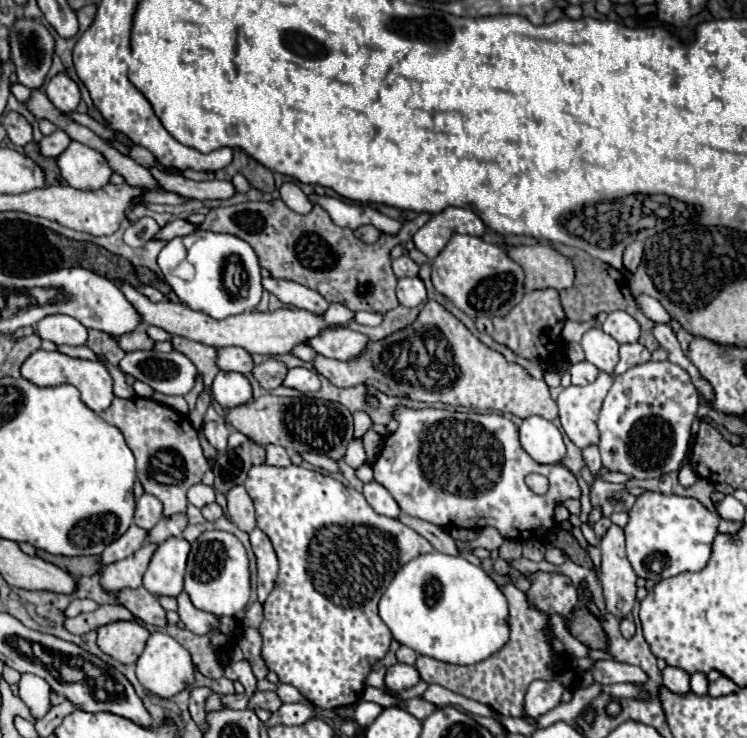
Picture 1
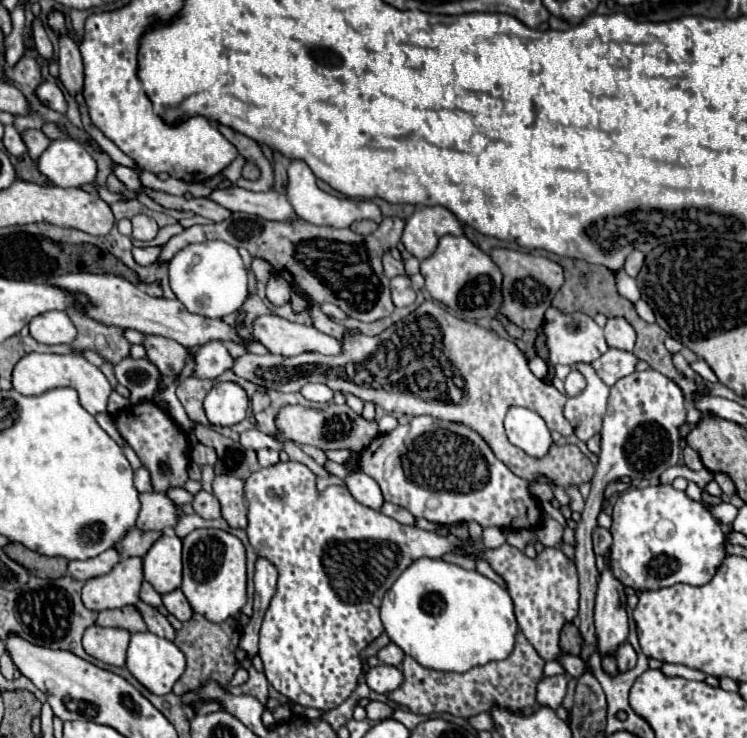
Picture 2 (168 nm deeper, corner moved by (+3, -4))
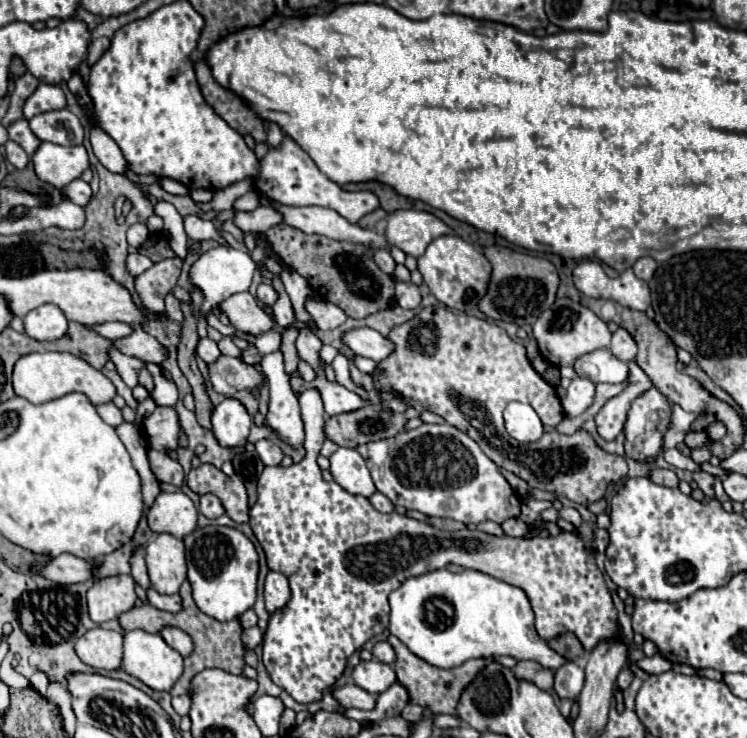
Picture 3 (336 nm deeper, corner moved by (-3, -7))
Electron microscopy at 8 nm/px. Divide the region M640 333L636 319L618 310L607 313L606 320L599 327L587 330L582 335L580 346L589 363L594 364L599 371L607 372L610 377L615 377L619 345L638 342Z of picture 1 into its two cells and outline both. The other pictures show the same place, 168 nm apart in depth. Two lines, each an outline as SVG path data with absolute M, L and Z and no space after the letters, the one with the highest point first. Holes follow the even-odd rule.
M623 310L607 313L606 320L600 326L619 345L639 341L638 337L640 336L641 329L638 322L630 314L623 312Z
M601 326L587 330L582 335L580 346L589 363L594 364L599 371L607 372L610 377L615 377L614 368L619 359L619 344L606 334Z

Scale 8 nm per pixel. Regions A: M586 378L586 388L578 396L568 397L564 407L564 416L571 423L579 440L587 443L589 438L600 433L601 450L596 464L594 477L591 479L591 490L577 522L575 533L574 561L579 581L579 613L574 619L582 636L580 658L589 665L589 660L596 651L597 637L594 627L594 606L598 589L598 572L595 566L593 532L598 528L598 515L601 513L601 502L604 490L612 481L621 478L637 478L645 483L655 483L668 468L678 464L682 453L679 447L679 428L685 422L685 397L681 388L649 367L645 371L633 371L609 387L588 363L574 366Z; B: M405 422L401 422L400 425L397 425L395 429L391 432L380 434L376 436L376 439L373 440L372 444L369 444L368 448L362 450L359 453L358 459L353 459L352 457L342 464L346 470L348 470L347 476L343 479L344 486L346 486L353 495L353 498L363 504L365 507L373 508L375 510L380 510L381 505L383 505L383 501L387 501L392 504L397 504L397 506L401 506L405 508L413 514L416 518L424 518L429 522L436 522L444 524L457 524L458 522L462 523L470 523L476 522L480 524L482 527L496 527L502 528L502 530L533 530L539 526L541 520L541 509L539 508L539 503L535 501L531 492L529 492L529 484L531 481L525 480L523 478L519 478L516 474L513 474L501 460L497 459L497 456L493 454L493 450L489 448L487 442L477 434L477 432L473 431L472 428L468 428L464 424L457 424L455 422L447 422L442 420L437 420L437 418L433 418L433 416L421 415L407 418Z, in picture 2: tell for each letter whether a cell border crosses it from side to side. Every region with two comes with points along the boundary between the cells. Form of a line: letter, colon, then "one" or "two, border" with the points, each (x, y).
A: two, border (610, 387), (605, 410), (600, 432)
B: two, border (357, 460), (357, 465), (378, 485), (384, 500)

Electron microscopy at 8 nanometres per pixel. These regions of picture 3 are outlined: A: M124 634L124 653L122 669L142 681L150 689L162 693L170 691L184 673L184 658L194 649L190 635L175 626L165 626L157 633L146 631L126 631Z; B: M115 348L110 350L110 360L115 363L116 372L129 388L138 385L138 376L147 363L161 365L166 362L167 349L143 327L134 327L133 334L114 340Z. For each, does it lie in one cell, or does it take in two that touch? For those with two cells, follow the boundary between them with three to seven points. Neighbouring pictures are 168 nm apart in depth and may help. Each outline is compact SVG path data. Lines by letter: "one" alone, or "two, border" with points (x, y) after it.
A: two, border (158, 631), (158, 634), (183, 658)
B: two, border (114, 349), (117, 348), (125, 354), (136, 356), (146, 363)

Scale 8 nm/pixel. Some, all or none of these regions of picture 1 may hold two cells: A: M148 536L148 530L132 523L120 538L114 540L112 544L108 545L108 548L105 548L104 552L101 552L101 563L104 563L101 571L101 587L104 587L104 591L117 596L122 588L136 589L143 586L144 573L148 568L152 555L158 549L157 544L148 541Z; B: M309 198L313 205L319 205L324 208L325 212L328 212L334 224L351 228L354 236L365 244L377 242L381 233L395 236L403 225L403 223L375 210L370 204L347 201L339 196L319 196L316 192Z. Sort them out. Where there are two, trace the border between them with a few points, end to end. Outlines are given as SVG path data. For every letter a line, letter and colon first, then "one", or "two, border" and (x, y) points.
A: two, border (147, 541), (126, 557), (107, 563), (104, 566)
B: two, border (353, 231), (360, 225), (371, 224), (380, 233)

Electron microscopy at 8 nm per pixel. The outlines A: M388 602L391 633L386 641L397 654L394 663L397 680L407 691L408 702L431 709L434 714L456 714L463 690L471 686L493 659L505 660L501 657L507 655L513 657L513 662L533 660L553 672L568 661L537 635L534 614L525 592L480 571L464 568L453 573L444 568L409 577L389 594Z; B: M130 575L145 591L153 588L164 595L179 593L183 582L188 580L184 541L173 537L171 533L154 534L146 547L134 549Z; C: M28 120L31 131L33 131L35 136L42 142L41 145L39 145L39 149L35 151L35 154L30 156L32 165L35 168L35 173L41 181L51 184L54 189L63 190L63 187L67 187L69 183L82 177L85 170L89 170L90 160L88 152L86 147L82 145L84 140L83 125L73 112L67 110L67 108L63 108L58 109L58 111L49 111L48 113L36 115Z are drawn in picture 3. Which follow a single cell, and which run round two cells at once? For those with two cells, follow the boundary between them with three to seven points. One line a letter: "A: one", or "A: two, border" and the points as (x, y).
A: two, border (390, 635), (396, 636), (413, 653), (439, 668), (449, 669), (471, 658), (492, 659)
B: two, border (144, 548), (145, 566), (152, 587)
C: two, border (42, 142), (55, 142), (59, 145), (81, 145)

